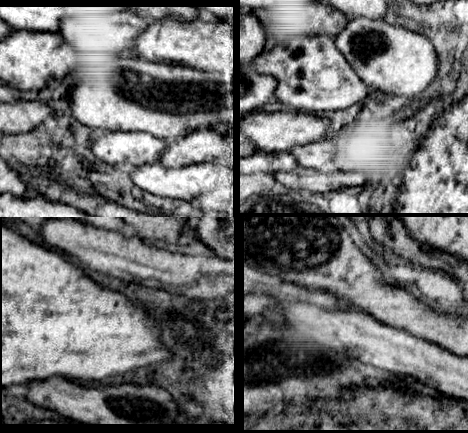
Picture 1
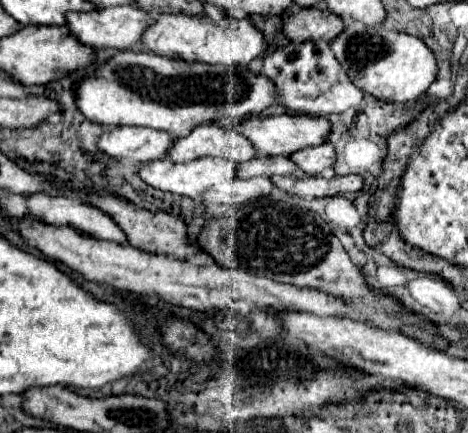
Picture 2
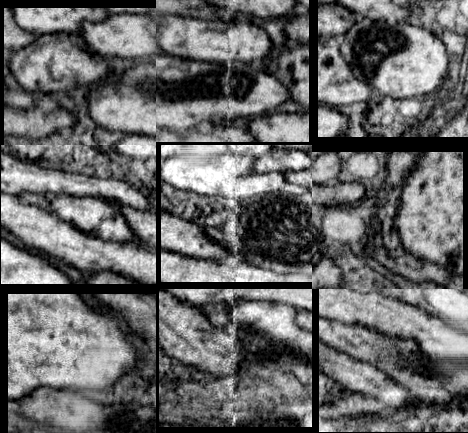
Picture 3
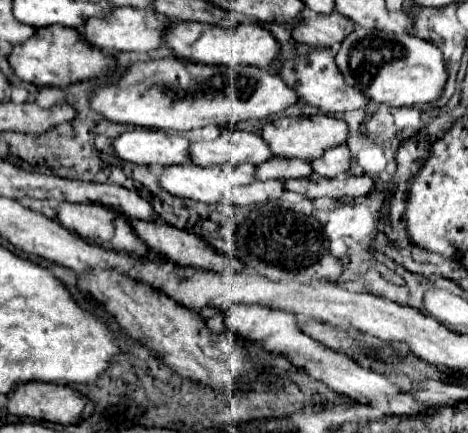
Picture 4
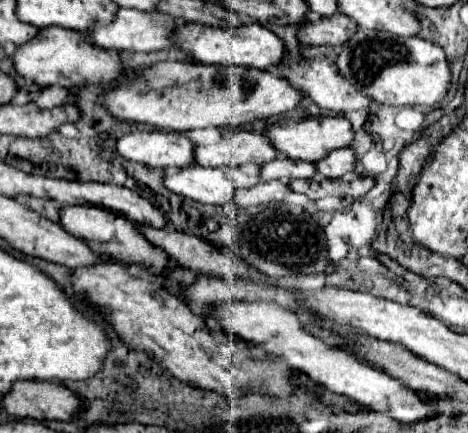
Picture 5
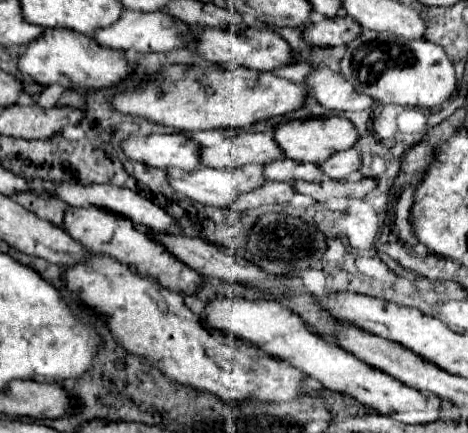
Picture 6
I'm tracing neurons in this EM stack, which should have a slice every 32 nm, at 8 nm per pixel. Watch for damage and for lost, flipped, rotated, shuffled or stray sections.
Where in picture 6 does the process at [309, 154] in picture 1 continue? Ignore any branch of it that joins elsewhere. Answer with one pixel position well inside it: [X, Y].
[343, 164]

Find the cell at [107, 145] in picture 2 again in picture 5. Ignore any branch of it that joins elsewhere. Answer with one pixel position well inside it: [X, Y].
[154, 150]

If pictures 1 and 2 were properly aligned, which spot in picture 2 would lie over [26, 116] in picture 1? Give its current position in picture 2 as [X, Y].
[27, 109]

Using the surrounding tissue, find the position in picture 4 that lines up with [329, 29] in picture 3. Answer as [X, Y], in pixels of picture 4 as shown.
[324, 37]

